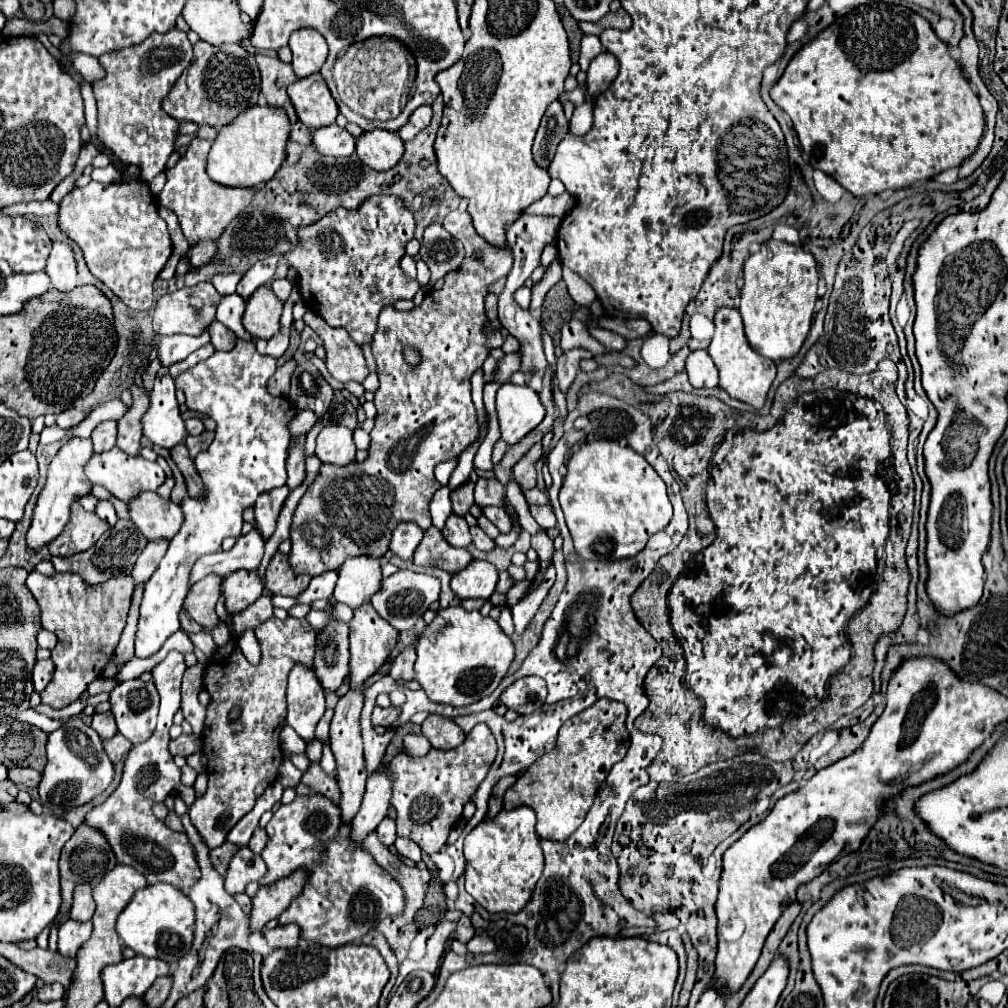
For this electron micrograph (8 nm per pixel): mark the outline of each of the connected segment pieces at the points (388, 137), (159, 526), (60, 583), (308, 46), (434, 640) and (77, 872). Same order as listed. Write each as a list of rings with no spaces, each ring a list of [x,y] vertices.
[[[372,130],[364,132],[356,142],[356,154],[372,170],[384,172],[394,168],[404,156],[404,142],[396,132]]]
[[[142,492],[128,502],[130,520],[148,538],[172,538],[182,522],[184,514],[178,504],[160,498],[156,492]]]
[[[30,572],[26,584],[40,604],[42,628],[58,636],[58,644],[52,650],[56,670],[50,684],[42,690],[42,702],[52,708],[66,708],[78,700],[88,690],[88,684],[100,678],[112,662],[120,634],[126,626],[134,580],[130,574],[122,574],[90,586],[74,572],[56,572],[52,576]]]
[[[296,30],[290,36],[292,68],[298,78],[306,78],[322,68],[328,56],[326,40],[316,30]]]
[[[462,606],[440,610],[422,632],[416,652],[416,682],[432,702],[450,706],[466,706],[492,694],[514,658],[512,640],[500,626],[490,616],[466,612]]]
[[[80,824],[76,828],[76,832],[72,834],[72,838],[66,842],[66,846],[62,848],[62,856],[60,856],[60,876],[62,876],[62,908],[58,918],[64,922],[68,918],[68,910],[72,904],[72,892],[76,888],[76,884],[80,882],[90,882],[90,884],[98,884],[112,868],[116,866],[116,856],[106,840],[106,836],[88,826],[88,824]]]

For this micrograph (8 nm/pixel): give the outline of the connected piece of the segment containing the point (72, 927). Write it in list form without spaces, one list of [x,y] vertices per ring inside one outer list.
[[[66,920],[58,930],[58,952],[62,956],[74,958],[76,950],[90,938],[92,934],[92,922],[78,922],[78,920]]]

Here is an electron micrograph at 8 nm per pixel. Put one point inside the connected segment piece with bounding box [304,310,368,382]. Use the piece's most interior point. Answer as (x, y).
(344, 359)

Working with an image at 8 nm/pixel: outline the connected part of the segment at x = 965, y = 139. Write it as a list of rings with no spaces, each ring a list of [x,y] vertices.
[[[884,2],[866,4],[842,18],[836,18],[834,24],[830,24],[826,30],[822,30],[814,40],[804,44],[794,54],[794,58],[786,66],[782,78],[770,90],[770,96],[792,118],[802,152],[806,154],[810,166],[832,176],[840,186],[844,186],[854,196],[882,194],[884,190],[908,188],[916,180],[930,180],[948,168],[958,168],[966,158],[972,156],[972,152],[978,146],[982,132],[984,132],[984,112],[982,112],[982,106],[978,104],[978,96],[972,92],[968,80],[962,76],[958,62],[954,58],[950,58],[948,46],[942,40],[938,40],[938,36],[930,28],[928,20],[924,20],[922,16],[918,16],[916,12],[912,12],[910,8],[904,8],[900,4],[884,4]]]

